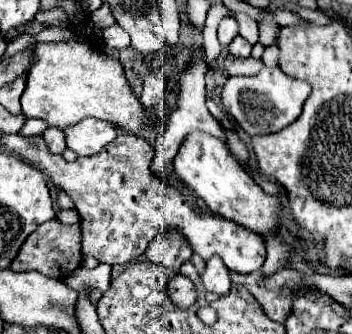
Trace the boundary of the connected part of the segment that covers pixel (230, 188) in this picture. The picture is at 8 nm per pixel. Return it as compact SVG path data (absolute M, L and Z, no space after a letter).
M195 130L183 140L183 144L181 144L181 148L179 148L177 156L175 156L173 168L175 168L177 176L179 176L179 180L183 184L187 184L197 196L201 196L205 200L205 204L215 214L219 214L219 216L223 216L227 220L233 220L233 222L245 226L251 232L257 232L257 234L265 236L267 258L265 258L265 264L261 266L263 274L273 274L275 270L283 268L283 264L289 258L289 250L275 236L277 216L279 216L281 206L277 204L275 198L267 196L257 186L257 182L243 170L241 162L227 150L225 142L221 142L219 138L215 138L215 136L207 134L207 132Z

